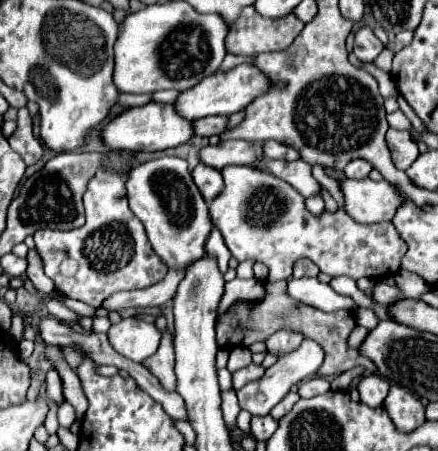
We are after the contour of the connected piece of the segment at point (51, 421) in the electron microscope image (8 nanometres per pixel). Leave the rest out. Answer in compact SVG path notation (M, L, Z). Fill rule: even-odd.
M52 399L48 401L48 407L50 407L50 411L48 411L48 417L46 417L46 423L44 423L44 425L46 425L48 433L50 433L50 435L54 435L54 433L56 433L56 429L58 429L58 407L54 405L54 401L52 401Z

